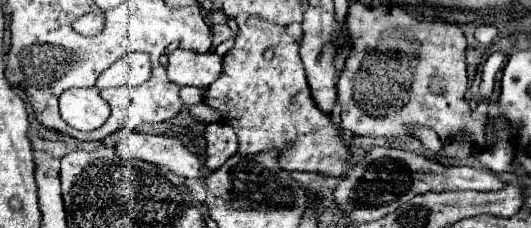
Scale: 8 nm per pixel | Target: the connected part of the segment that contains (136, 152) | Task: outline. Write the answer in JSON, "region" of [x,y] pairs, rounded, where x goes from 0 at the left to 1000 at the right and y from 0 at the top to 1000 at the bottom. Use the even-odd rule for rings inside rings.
{"region":[[[241,579],[237,605],[218,632],[234,702],[275,702],[298,728],[313,728],[347,781],[380,781],[380,693],[362,667],[339,605],[320,605],[309,588],[271,588]]]}

